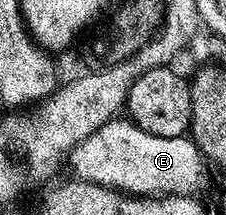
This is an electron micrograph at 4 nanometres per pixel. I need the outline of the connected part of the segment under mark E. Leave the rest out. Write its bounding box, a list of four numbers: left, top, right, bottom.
[70,117,209,196]

